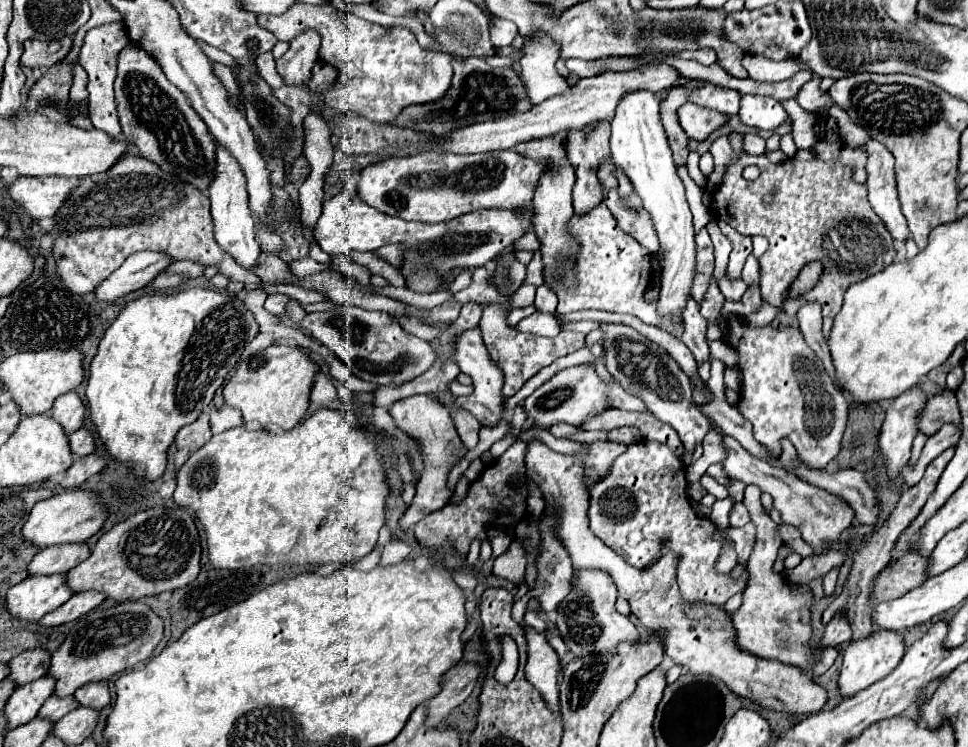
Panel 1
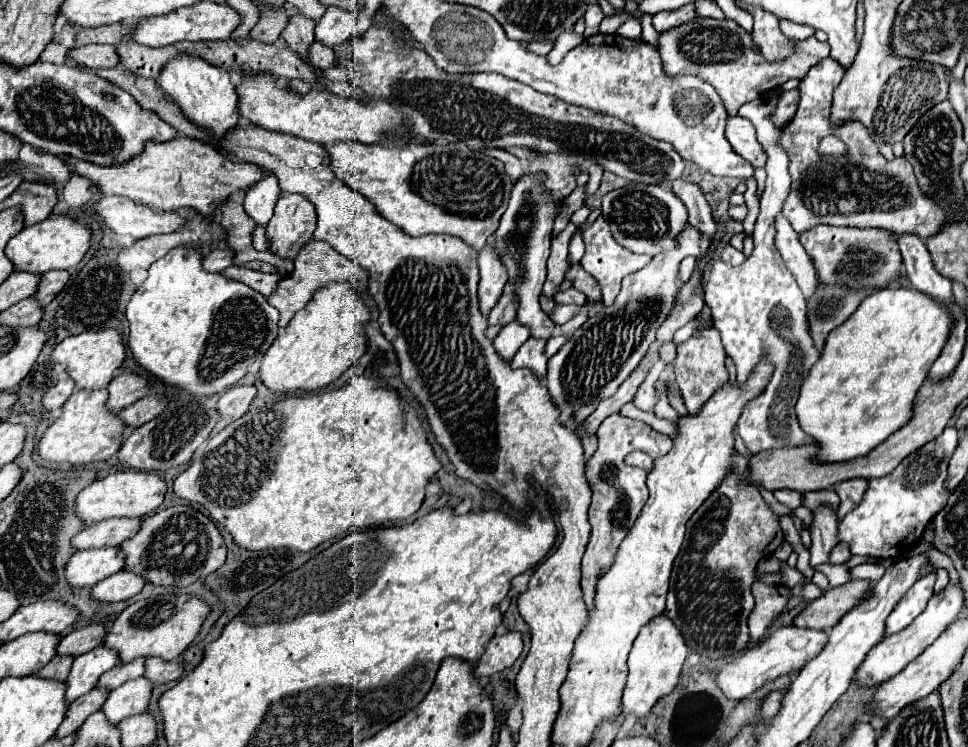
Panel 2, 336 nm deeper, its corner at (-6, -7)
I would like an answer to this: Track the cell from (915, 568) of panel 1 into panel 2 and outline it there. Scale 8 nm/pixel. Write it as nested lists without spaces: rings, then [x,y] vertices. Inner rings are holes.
[[[852,580],[836,588],[828,588],[820,598],[812,600],[796,618],[794,624],[800,628],[830,630],[840,618],[850,612],[862,596],[868,592],[870,580]]]

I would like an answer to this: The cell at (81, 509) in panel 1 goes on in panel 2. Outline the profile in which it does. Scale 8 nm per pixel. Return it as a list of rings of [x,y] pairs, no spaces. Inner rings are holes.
[[[136,470],[114,472],[86,486],[76,496],[74,512],[84,524],[96,524],[96,522],[110,520],[110,518],[142,518],[154,512],[162,504],[164,494],[166,494],[166,482],[154,472],[146,472],[146,474],[136,472]]]

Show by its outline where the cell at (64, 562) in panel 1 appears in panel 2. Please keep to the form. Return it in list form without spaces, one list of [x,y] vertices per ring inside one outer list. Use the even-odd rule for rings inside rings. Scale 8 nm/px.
[[[106,520],[104,524],[86,526],[72,538],[72,548],[90,550],[120,546],[124,540],[132,538],[140,530],[140,522],[142,520]]]

